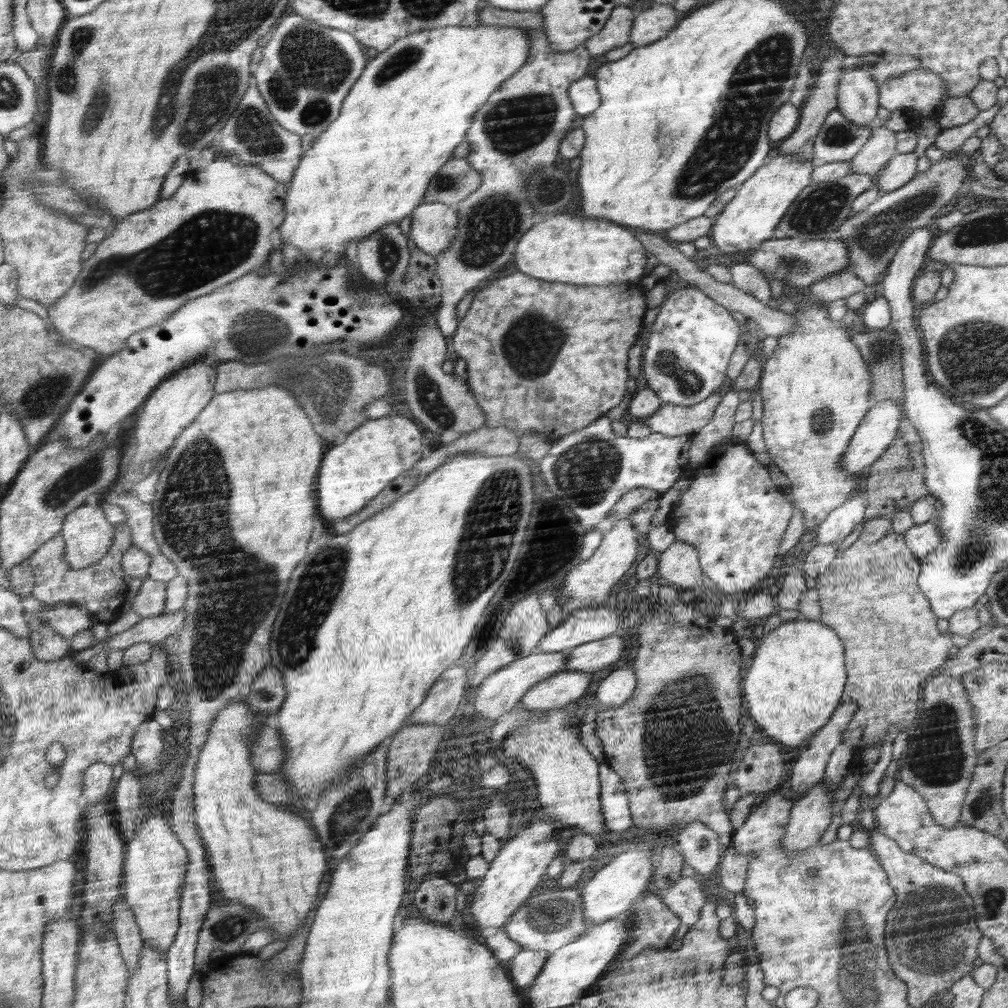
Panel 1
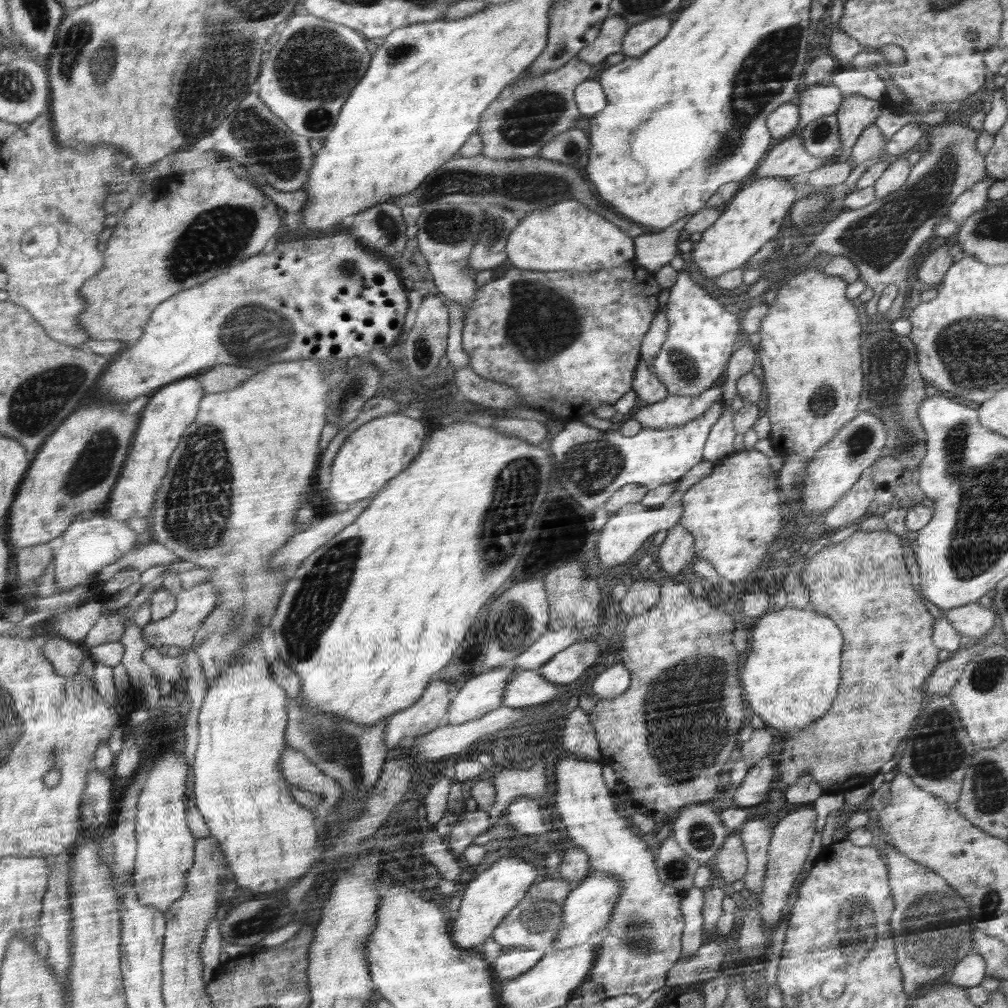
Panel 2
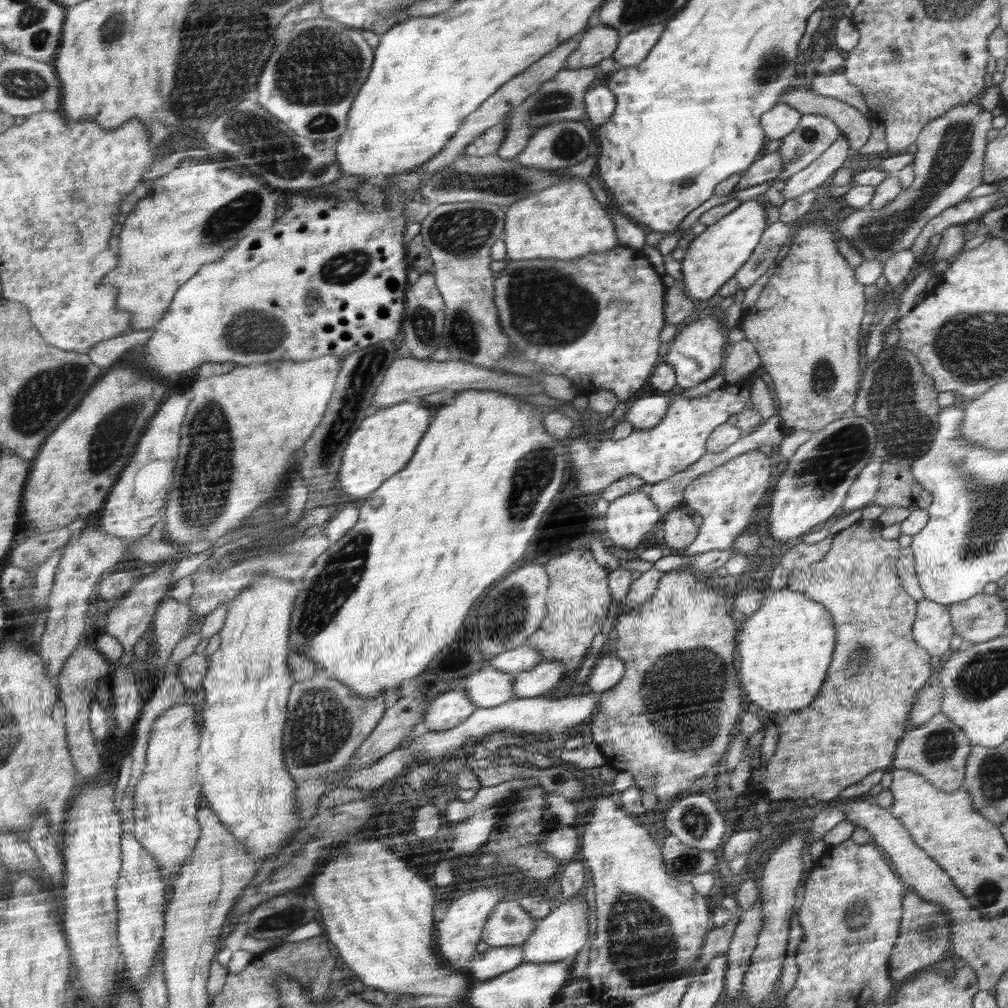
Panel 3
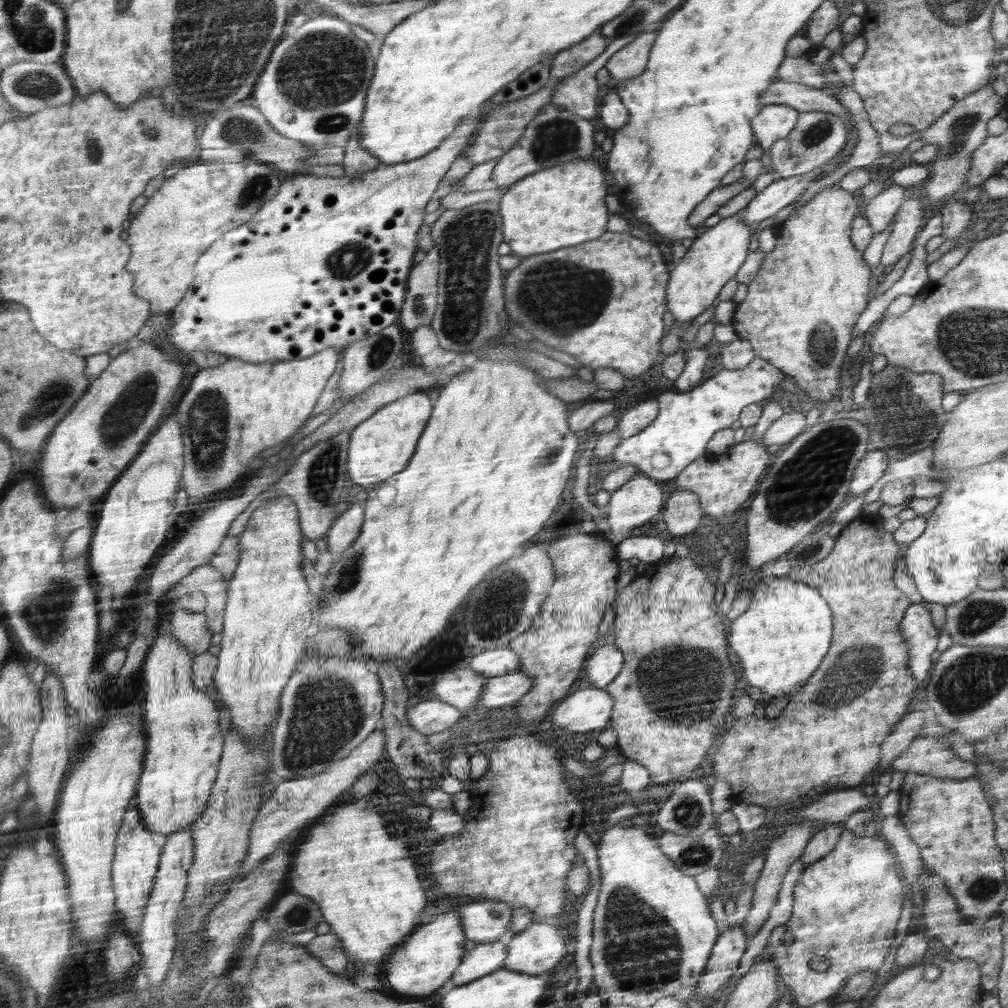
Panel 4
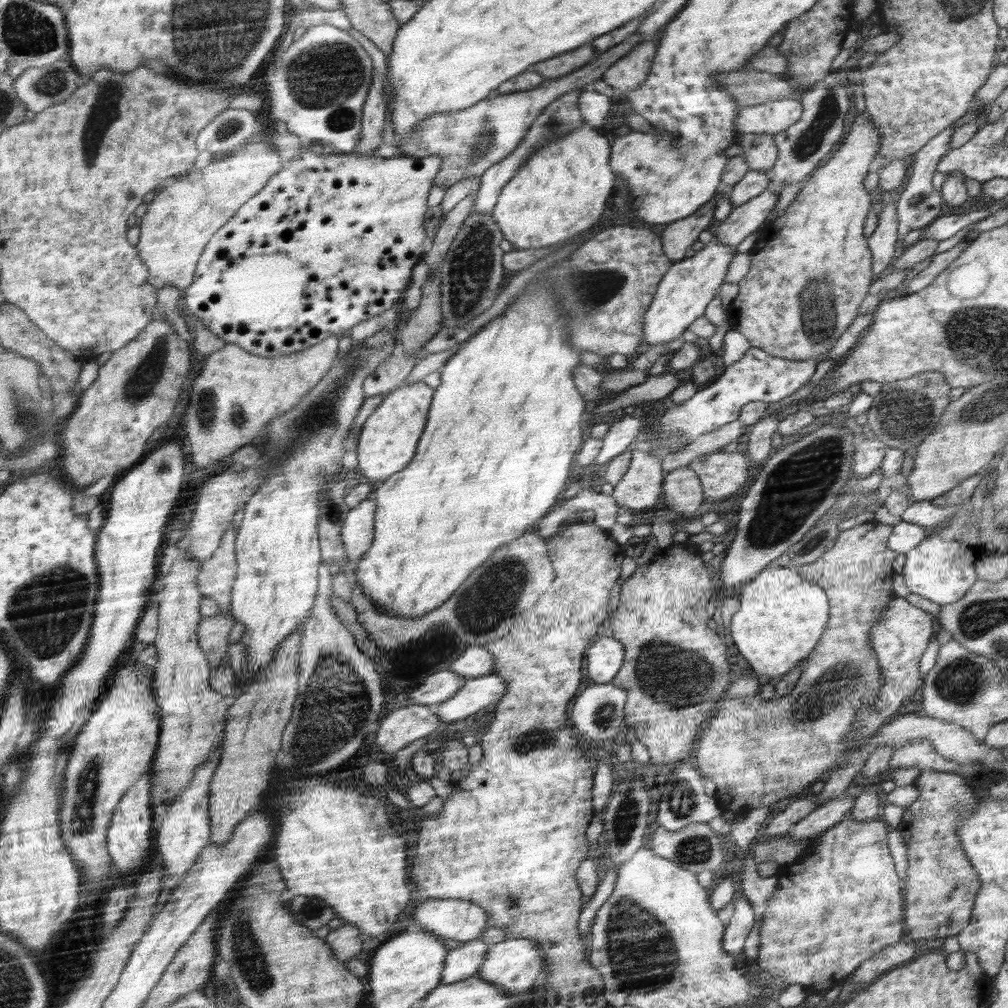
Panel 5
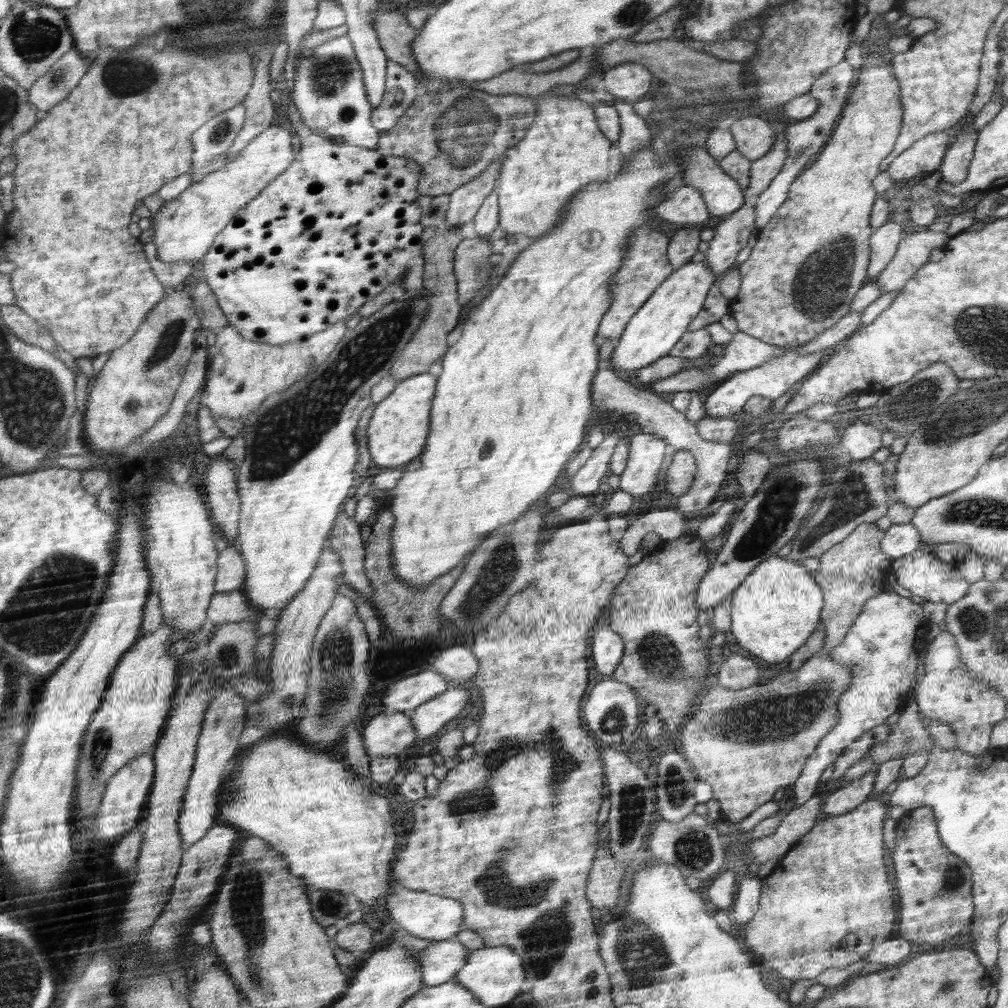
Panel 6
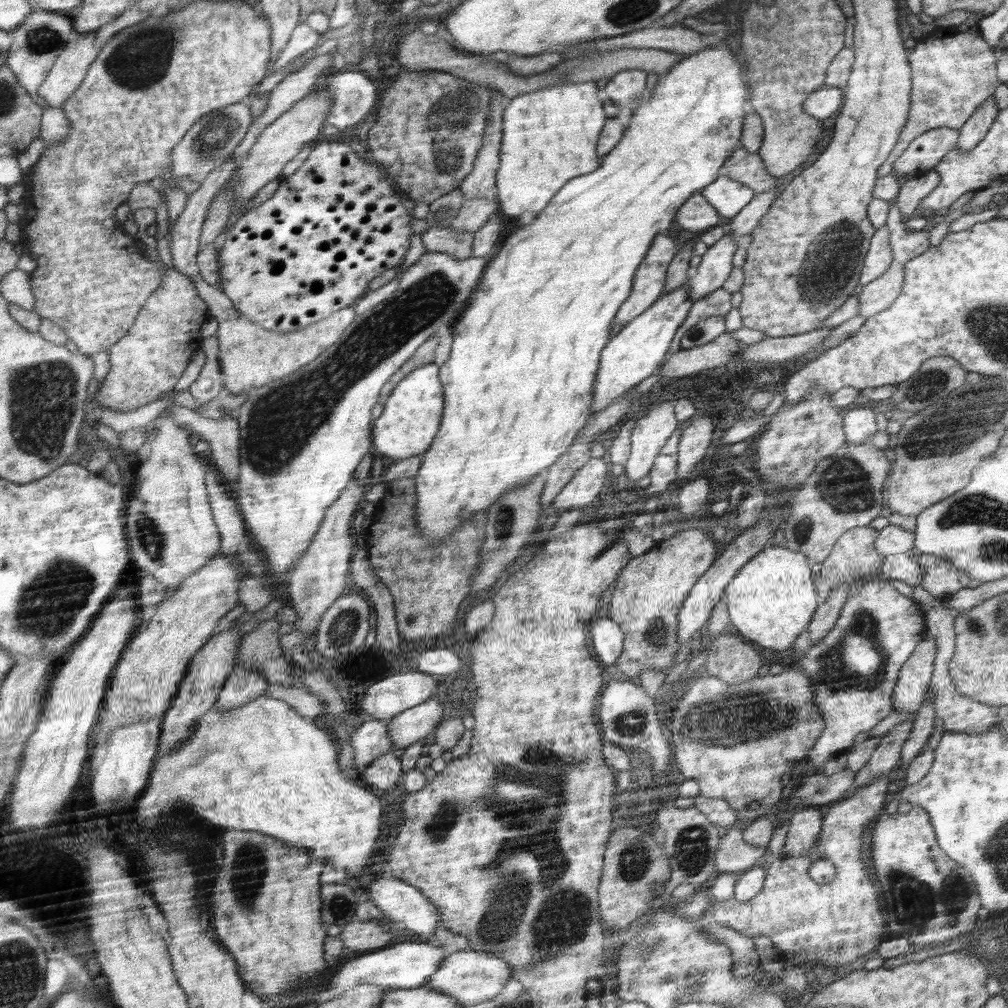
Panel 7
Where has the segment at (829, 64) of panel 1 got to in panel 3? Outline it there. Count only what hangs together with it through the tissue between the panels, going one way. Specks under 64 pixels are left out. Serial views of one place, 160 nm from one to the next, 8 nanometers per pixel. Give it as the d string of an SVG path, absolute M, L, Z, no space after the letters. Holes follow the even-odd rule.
M774 151L773 153L765 153L764 156L760 157L760 160L756 160L754 164L751 164L746 170L742 172L743 178L740 180L740 183L737 184L733 192L730 192L726 195L731 195L732 193L737 193L738 191L744 190L745 188L750 188L753 186L758 186L762 183L768 183L773 179L776 179L781 172L785 171L785 164L783 163L783 158L780 156L778 151Z

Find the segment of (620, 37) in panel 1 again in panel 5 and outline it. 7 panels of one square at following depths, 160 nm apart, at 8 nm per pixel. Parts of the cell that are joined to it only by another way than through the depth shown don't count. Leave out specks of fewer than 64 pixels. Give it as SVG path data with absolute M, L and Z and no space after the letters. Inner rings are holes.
M591 43L583 44L574 51L564 52L562 55L553 55L551 59L536 63L531 70L538 72L545 79L557 79L578 71L586 63L590 63L595 56L595 48Z

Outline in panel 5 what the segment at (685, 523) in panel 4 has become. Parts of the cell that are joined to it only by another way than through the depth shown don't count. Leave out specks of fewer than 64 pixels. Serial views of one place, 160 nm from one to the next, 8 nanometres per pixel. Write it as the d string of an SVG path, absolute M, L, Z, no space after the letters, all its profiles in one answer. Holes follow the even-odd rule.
M689 466L669 472L664 479L664 500L668 509L697 519L706 501L699 476Z

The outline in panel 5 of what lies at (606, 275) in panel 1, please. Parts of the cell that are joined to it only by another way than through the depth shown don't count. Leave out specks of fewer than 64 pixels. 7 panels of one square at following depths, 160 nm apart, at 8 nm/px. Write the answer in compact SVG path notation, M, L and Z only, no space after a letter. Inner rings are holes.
M583 121L581 126L575 127L575 129L567 134L564 138L557 138L553 142L549 142L547 146L535 150L521 167L517 170L517 173L503 186L502 192L498 197L497 203L494 205L492 210L492 216L494 220L499 224L499 229L504 233L504 237L507 238L508 243L510 243L515 249L528 249L532 248L555 248L558 245L563 245L568 241L576 238L580 233L587 233L591 231L592 226L598 222L598 218L602 216L602 210L606 208L606 200L614 188L614 174L608 166L608 156L610 156L610 140L606 138L606 135L598 134L596 127L592 127Z

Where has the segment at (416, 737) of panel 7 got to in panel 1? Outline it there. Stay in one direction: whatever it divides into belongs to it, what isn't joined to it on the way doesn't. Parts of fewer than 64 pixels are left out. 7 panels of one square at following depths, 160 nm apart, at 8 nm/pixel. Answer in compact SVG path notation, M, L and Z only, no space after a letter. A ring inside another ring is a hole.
M614 634L570 649L565 670L594 673L618 662L622 656L624 640Z

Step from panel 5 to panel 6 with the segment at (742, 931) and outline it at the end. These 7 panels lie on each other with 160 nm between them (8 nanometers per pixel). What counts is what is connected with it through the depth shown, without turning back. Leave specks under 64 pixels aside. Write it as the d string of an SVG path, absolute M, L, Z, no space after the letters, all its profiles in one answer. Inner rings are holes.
M745 877L736 887L735 899L730 906L729 913L735 918L736 926L744 928L754 916L759 907L761 895L761 878Z

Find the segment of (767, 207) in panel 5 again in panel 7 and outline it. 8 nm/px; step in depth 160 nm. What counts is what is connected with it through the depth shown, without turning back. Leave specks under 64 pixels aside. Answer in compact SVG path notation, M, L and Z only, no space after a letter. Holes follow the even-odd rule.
M728 232L708 248L688 284L688 298L692 304L720 288L728 279L733 270L732 257L736 248L737 242Z

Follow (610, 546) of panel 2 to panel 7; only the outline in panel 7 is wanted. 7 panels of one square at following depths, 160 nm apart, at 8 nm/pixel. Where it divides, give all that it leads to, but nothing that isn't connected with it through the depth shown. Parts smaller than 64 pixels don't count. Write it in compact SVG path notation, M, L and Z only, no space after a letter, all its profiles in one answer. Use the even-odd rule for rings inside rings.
M675 401L653 407L638 420L631 432L631 454L625 464L626 483L635 485L653 467L656 456L680 422L675 416Z

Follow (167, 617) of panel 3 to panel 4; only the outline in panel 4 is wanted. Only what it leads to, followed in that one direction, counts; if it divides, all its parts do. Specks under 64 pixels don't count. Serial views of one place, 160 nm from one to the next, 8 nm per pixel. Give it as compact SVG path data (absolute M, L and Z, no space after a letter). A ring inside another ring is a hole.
M176 606L169 614L169 632L175 640L186 647L192 647L199 655L208 651L210 638L214 632L207 630L206 617L203 612L185 611Z

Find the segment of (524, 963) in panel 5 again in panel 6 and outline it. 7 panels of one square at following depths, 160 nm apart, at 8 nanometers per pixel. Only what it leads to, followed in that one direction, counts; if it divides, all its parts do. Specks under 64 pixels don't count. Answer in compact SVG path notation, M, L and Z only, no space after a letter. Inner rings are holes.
M507 946L482 947L475 951L470 951L467 964L459 972L454 981L463 987L470 989L472 996L476 997L482 1004L500 1006L518 996L518 990L524 982L527 974L524 974L524 964L521 956Z

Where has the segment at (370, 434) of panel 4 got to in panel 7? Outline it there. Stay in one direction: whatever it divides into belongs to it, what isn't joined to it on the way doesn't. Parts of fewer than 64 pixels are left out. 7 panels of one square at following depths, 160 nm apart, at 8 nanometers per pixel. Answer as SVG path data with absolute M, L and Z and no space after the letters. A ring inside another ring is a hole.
M424 364L408 374L388 395L383 411L372 431L377 458L389 456L396 460L423 455L439 432L444 408L442 383L438 380L438 364Z

